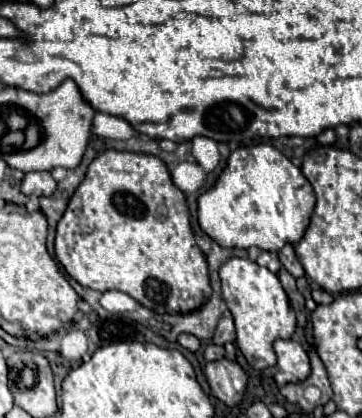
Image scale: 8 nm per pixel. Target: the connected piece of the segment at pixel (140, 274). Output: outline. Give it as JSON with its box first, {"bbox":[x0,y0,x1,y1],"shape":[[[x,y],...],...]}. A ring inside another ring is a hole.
{"bbox":[55,149,211,313],"shape":[[[107,149],[91,161],[83,183],[57,223],[55,257],[79,285],[101,293],[109,289],[123,291],[155,313],[189,313],[211,295],[207,261],[189,225],[185,193],[173,185],[165,163],[145,153]]]}

